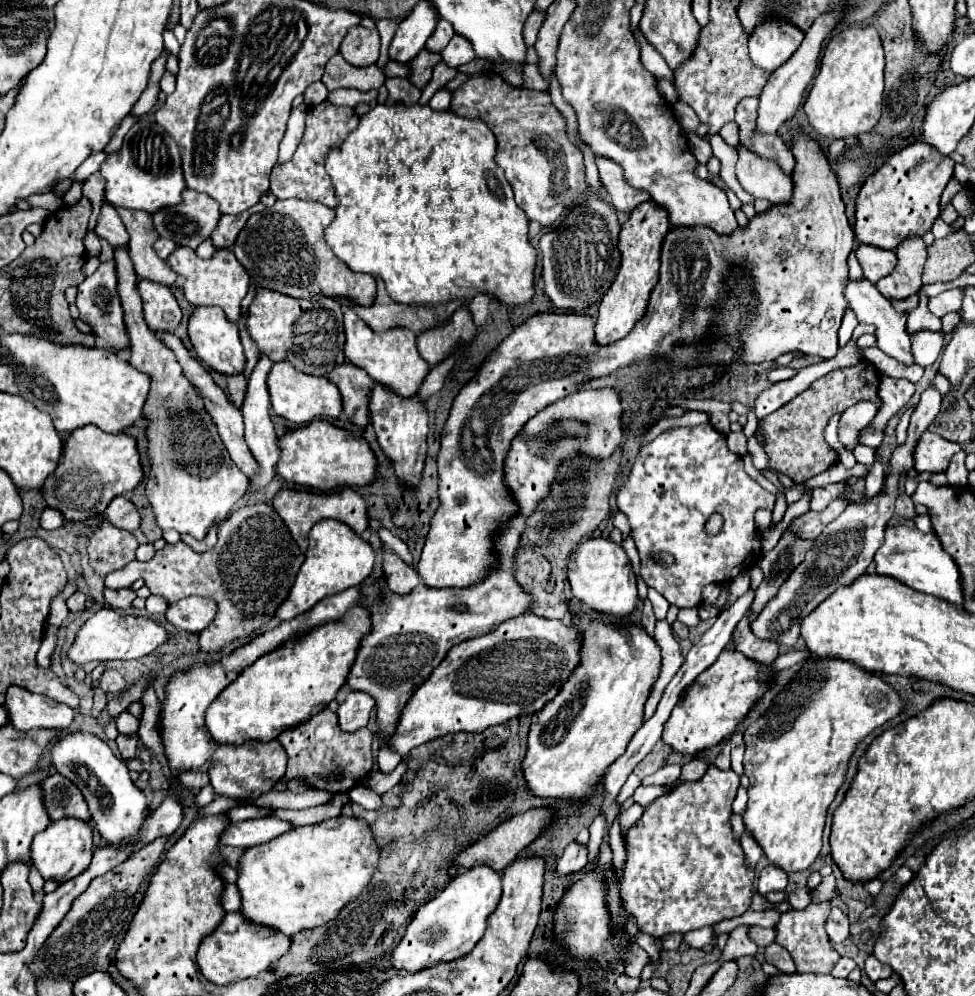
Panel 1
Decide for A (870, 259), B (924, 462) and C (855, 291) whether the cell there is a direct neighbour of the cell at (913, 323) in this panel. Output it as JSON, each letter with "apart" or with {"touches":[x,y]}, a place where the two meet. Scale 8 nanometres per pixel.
{"A":"apart","B":"apart","C":{"touches":[905,324]}}

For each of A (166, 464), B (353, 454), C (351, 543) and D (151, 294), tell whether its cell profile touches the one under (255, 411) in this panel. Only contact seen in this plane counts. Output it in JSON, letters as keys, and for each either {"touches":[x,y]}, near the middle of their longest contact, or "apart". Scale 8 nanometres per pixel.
{"A":{"touches":[246,489]},"B":{"touches":[278,457]},"C":"apart","D":"apart"}

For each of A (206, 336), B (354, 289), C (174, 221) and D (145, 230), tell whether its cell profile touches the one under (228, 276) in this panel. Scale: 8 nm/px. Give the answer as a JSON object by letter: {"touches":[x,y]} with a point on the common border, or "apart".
{"A":{"touches":[221,309]},"B":{"touches":[241,264]},"C":{"touches":[187,247]},"D":{"touches":[175,273]}}

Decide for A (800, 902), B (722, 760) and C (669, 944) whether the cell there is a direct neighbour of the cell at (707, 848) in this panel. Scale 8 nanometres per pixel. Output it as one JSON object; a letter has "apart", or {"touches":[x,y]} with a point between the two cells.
{"A":"apart","B":{"touches":[719,768]},"C":{"touches":[671,933]}}

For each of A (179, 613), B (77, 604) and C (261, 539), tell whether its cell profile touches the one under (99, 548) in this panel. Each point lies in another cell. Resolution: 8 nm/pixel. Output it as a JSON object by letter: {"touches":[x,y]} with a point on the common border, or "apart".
{"A":"apart","B":"apart","C":{"touches":[119,568]}}

